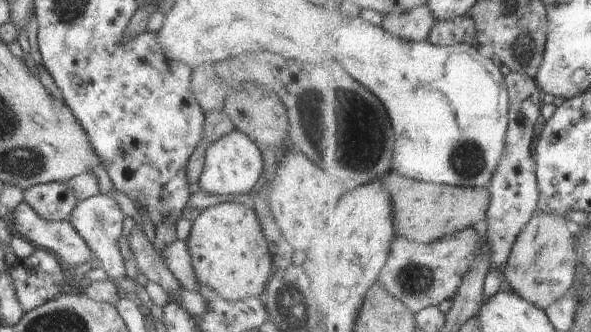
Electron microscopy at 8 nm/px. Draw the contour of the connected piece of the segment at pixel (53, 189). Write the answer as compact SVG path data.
M63 181L42 183L23 192L23 201L45 222L68 221L77 207L75 192Z

